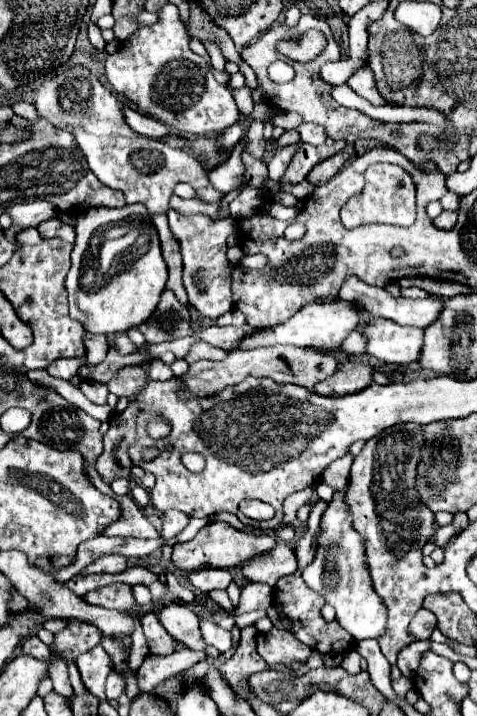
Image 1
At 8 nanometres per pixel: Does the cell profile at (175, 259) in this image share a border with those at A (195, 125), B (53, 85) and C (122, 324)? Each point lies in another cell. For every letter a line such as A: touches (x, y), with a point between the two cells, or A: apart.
A: apart
B: touches (158, 214)
C: touches (161, 250)

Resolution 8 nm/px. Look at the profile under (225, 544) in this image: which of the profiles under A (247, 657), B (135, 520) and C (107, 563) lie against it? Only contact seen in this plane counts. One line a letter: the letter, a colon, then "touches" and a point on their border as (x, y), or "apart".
A: apart
B: apart
C: apart

